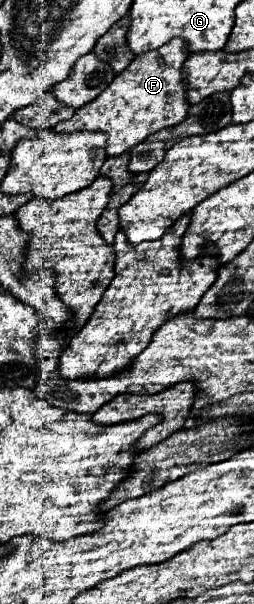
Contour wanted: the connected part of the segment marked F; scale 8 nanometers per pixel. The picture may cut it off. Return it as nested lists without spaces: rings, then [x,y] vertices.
[[[170,40],[162,44],[162,48],[136,56],[130,62],[130,66],[124,72],[120,72],[98,98],[78,108],[70,120],[56,124],[54,130],[56,132],[78,132],[78,130],[106,132],[108,156],[120,156],[122,152],[144,142],[150,134],[180,124],[186,118],[190,108],[186,100],[188,86],[182,74],[182,66],[188,54],[190,50],[186,48],[186,40]]]

